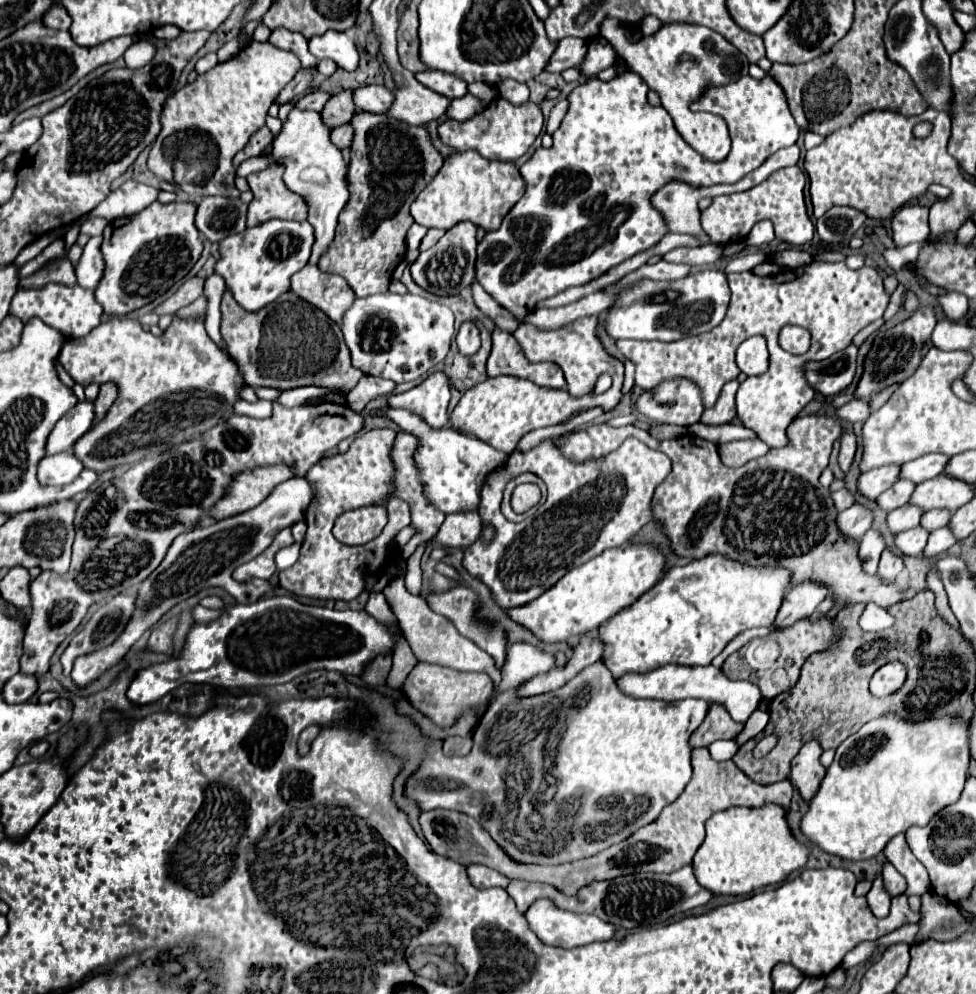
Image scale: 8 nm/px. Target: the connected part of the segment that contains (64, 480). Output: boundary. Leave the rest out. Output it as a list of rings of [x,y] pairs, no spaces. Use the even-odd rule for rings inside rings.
[[[60,452],[40,460],[38,480],[46,486],[64,486],[74,482],[82,470],[84,464],[72,452]]]

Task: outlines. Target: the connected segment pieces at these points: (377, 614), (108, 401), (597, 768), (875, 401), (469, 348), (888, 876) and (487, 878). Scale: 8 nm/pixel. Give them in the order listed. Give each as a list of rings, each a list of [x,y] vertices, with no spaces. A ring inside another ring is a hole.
[[[370,592],[370,598],[368,598],[364,610],[370,616],[374,616],[376,620],[382,620],[382,622],[394,622],[396,620],[396,616],[390,610],[390,606],[388,606],[388,602],[386,602],[382,592]]]
[[[106,382],[106,384],[100,384],[100,394],[96,398],[96,418],[94,418],[94,424],[98,424],[104,414],[108,412],[108,408],[114,404],[116,400],[116,394],[118,394],[118,388],[114,382]]]
[[[596,662],[588,668],[584,668],[576,678],[572,678],[568,684],[564,684],[562,688],[558,688],[554,692],[540,694],[536,698],[516,698],[514,692],[516,690],[508,690],[508,692],[500,694],[500,698],[496,698],[490,704],[490,708],[486,710],[486,714],[482,716],[482,720],[478,722],[478,726],[474,730],[474,736],[472,736],[474,746],[472,746],[472,752],[468,756],[444,758],[442,742],[428,742],[426,752],[420,760],[420,766],[416,768],[416,772],[404,784],[404,796],[414,800],[420,812],[428,812],[428,810],[436,810],[436,808],[464,812],[464,814],[476,818],[492,834],[492,838],[508,852],[508,856],[512,856],[516,862],[524,862],[524,864],[564,864],[564,862],[570,862],[570,860],[578,860],[578,858],[598,854],[606,846],[612,846],[612,844],[628,838],[630,834],[634,834],[638,828],[654,822],[660,816],[662,808],[672,804],[682,794],[682,790],[686,788],[686,784],[692,778],[692,766],[690,766],[692,748],[690,748],[688,740],[694,734],[694,730],[704,722],[704,718],[708,714],[710,704],[706,700],[686,698],[686,700],[666,704],[664,700],[638,700],[638,698],[632,698],[616,686],[616,680],[612,678],[610,670],[602,662]],[[546,768],[550,768],[550,774],[556,778],[556,790],[554,790],[552,796],[546,796],[546,792],[540,792],[542,786],[546,786],[544,784]]]
[[[895,383],[889,387],[886,387],[877,395],[875,395],[873,398],[871,398],[870,405],[871,405],[872,411],[874,412],[879,410],[890,399],[892,394],[899,386],[900,384]]]
[[[474,320],[462,322],[462,326],[456,334],[456,342],[458,342],[460,354],[464,354],[464,356],[470,356],[480,348],[480,330],[476,328]]]
[[[890,862],[884,864],[882,878],[884,878],[884,886],[886,886],[890,896],[900,896],[900,894],[906,892],[906,880],[904,880],[904,876]]]
[[[468,866],[468,878],[476,888],[506,888],[508,886],[508,878],[504,878],[502,874],[498,874],[496,870],[490,870],[488,866]]]

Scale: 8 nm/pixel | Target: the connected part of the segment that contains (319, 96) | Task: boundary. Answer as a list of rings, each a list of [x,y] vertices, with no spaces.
[[[324,90],[308,92],[306,96],[302,96],[302,98],[298,100],[298,106],[300,106],[302,110],[316,110],[316,112],[320,112],[320,110],[324,108],[324,104],[330,100],[330,96],[332,96],[332,94],[324,92]]]

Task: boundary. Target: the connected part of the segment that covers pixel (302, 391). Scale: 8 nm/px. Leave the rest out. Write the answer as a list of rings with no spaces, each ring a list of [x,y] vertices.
[[[308,386],[308,388],[296,388],[296,390],[288,390],[288,392],[282,392],[280,394],[280,404],[286,408],[292,408],[292,406],[298,406],[298,404],[306,404],[310,398],[322,398],[322,396],[328,396],[326,390],[322,388],[316,388],[316,386]]]

